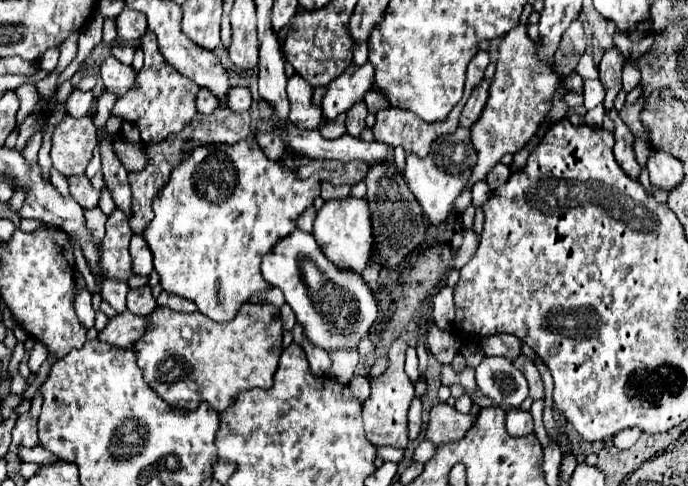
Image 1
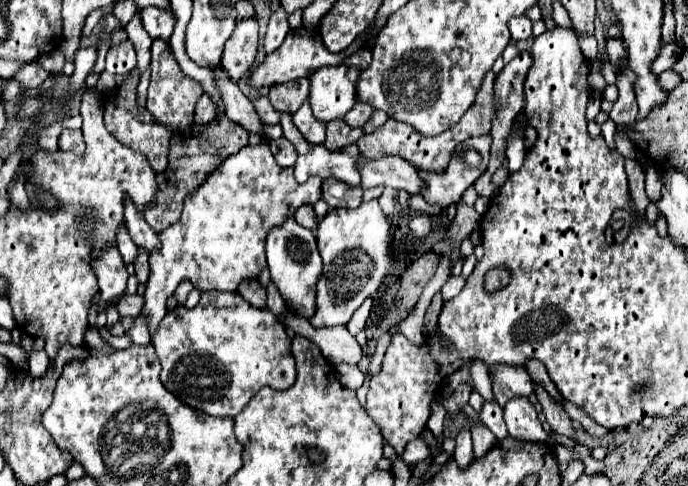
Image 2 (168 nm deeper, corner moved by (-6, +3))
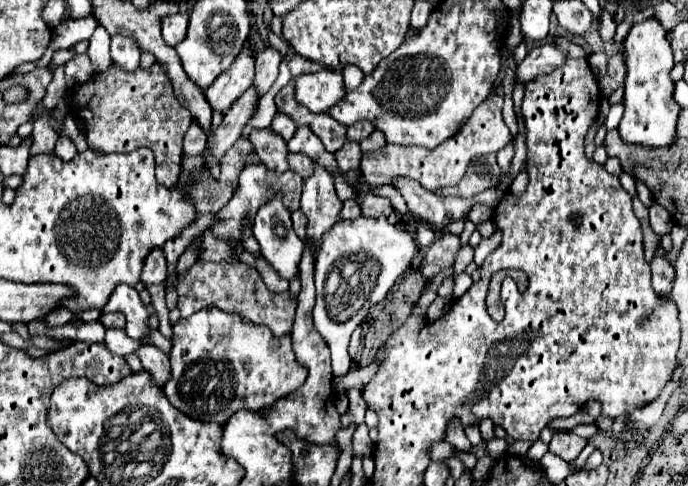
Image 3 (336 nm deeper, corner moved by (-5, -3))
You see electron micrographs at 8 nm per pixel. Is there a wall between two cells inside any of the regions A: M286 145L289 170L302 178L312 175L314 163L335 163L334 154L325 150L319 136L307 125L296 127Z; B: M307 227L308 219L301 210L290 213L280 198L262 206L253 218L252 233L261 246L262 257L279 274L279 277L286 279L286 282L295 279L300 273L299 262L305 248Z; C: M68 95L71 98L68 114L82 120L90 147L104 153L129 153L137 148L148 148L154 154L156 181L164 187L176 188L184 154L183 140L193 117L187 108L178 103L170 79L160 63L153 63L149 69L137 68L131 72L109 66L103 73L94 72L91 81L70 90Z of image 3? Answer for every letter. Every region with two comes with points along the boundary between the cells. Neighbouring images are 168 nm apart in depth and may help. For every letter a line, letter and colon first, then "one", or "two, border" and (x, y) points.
A: two, border (288, 152), (301, 152), (314, 162)
B: two, border (291, 213), (292, 228), (304, 241)
C: one

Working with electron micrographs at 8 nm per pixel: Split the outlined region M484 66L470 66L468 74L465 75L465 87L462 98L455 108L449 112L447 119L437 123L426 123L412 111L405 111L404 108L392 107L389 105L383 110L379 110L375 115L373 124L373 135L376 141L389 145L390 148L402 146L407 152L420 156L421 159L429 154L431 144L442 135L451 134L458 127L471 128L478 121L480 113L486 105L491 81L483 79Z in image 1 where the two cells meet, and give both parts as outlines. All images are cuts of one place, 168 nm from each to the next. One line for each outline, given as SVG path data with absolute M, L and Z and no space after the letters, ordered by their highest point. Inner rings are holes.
M472 64L468 68L468 74L465 75L465 87L462 98L456 104L455 108L452 108L449 112L447 119L440 120L437 123L426 123L415 112L405 111L404 108L392 107L392 105L383 108L383 110L379 110L375 115L375 124L372 127L376 141L389 145L390 148L402 146L406 153L412 152L413 155L418 155L421 159L424 159L429 154L433 141L436 141L442 135L451 134L458 129L462 109L472 90L475 90L478 84L483 81L483 76L484 66L474 66Z
M483 81L478 84L475 90L468 97L459 118L459 127L471 128L478 121L480 113L486 105L491 81Z

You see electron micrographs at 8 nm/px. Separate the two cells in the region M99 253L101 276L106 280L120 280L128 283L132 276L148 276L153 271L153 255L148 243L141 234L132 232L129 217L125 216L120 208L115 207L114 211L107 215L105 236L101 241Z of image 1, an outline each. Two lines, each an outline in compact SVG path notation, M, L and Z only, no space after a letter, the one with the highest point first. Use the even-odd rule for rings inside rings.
M115 207L114 211L107 215L105 236L99 250L101 276L106 280L128 283L132 276L136 276L129 251L132 235L129 217Z
M133 233L129 251L134 273L138 276L148 276L153 271L153 255L141 234Z

